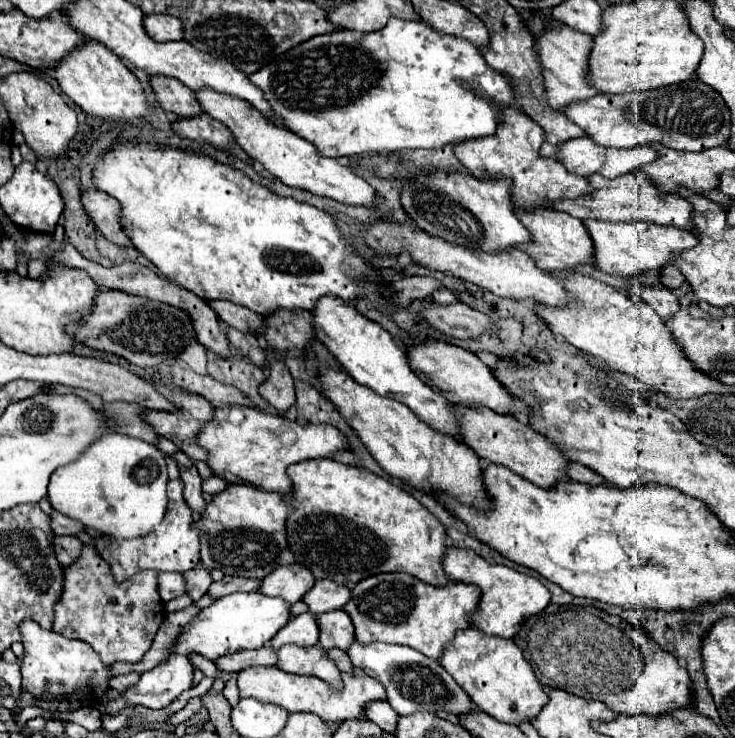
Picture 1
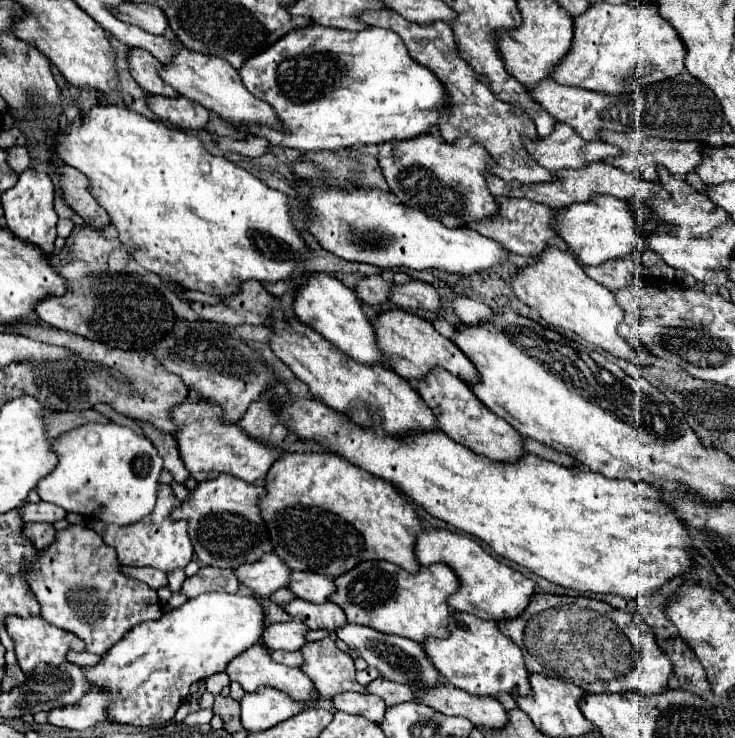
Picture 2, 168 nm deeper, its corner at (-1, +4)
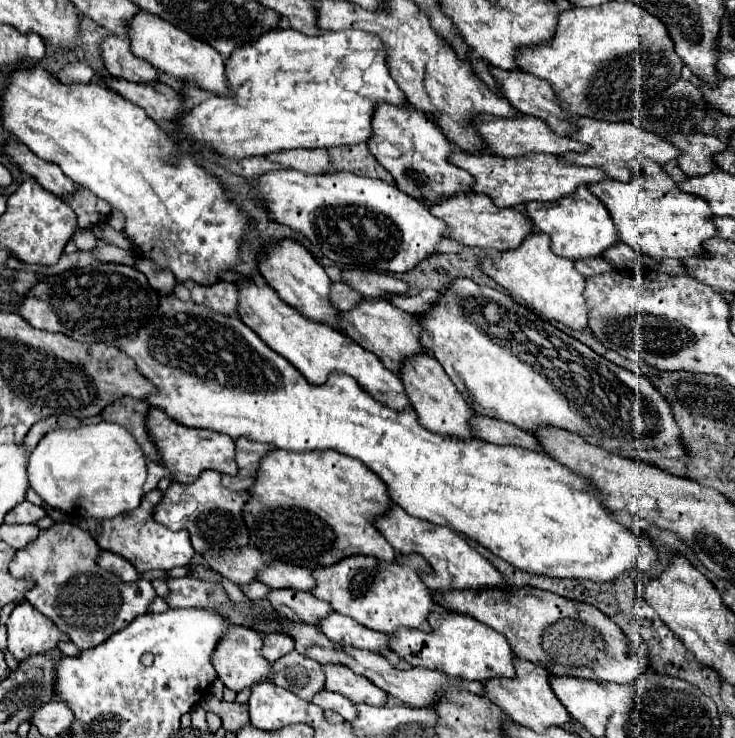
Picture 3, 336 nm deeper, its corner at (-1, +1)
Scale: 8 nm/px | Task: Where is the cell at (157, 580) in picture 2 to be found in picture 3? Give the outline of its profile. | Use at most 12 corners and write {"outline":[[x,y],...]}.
{"outline":[[105,552],[97,564],[123,582],[139,580],[139,572],[123,556]]}

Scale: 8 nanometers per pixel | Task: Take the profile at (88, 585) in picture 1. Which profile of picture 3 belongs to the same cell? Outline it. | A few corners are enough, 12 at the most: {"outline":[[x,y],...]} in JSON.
{"outline":[[55,522],[17,550],[13,578],[79,648],[147,614],[147,580],[97,566],[89,532]]}

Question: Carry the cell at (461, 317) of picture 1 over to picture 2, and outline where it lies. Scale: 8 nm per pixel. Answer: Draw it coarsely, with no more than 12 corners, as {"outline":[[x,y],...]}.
{"outline":[[423,281],[395,285],[391,303],[441,315],[441,297]]}

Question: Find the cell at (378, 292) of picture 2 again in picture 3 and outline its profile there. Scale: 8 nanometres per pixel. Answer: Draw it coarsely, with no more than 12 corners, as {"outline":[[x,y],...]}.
{"outline":[[345,282],[331,284],[329,302],[341,312],[363,296]]}

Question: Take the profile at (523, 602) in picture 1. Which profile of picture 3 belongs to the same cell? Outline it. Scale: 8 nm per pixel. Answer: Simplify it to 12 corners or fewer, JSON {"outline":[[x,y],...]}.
{"outline":[[391,506],[373,526],[417,552],[429,590],[503,588],[503,576],[449,526]]}

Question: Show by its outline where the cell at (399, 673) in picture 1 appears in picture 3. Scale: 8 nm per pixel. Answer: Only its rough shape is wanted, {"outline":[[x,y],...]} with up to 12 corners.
{"outline":[[339,612],[321,618],[329,640],[383,654],[387,634],[369,630]]}

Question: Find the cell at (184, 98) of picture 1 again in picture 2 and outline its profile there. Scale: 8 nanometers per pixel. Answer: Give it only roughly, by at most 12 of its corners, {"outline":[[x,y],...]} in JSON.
{"outline":[[131,49],[133,79],[151,95],[179,97],[161,79],[163,65],[143,49]]}

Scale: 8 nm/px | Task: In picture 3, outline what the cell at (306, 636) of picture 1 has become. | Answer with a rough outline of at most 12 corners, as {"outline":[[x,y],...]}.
{"outline":[[283,634],[263,636],[263,658],[279,660],[293,650],[291,638]]}

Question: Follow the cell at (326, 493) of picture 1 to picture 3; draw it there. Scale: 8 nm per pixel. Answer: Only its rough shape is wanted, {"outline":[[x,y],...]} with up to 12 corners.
{"outline":[[273,448],[243,506],[265,560],[395,560],[383,480]]}

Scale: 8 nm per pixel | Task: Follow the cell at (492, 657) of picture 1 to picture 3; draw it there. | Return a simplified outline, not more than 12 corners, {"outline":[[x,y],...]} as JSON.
{"outline":[[435,606],[431,632],[397,628],[389,648],[467,680],[513,678],[507,638]]}

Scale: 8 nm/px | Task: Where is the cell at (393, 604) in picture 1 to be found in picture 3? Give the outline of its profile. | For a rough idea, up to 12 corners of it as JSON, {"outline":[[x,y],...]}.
{"outline":[[419,554],[313,570],[311,592],[371,630],[427,632]]}

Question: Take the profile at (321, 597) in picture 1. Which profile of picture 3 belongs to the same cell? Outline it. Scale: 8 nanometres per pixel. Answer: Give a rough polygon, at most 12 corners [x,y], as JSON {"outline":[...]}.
{"outline":[[273,560],[257,576],[269,588],[311,590],[307,568]]}

